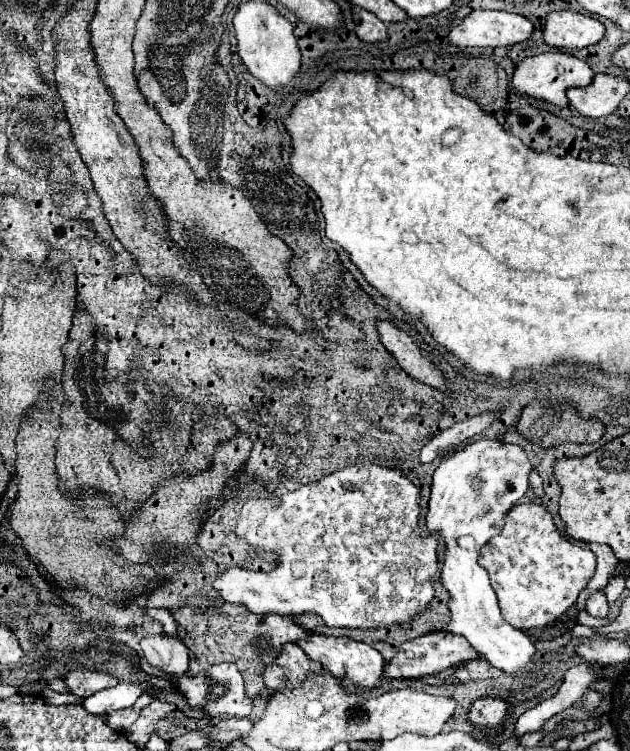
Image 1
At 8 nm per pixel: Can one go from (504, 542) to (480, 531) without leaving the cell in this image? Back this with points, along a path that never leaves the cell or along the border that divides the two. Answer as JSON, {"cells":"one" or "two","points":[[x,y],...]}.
{"cells":"two","points":[[507,513],[504,514],[502,531],[492,539],[489,539],[487,544],[481,547],[477,560]]}

